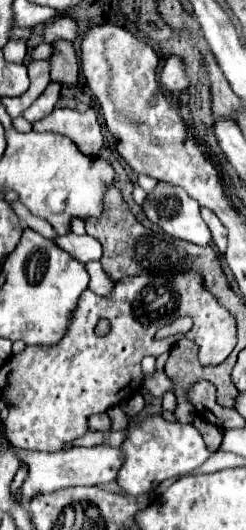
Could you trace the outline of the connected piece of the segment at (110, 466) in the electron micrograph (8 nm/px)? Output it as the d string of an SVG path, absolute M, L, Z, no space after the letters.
M105 442L93 448L69 448L57 454L31 452L19 448L19 454L29 466L29 478L21 486L21 494L27 498L35 496L37 492L53 492L69 486L101 486L115 480L117 470L121 468L121 448L107 446Z

